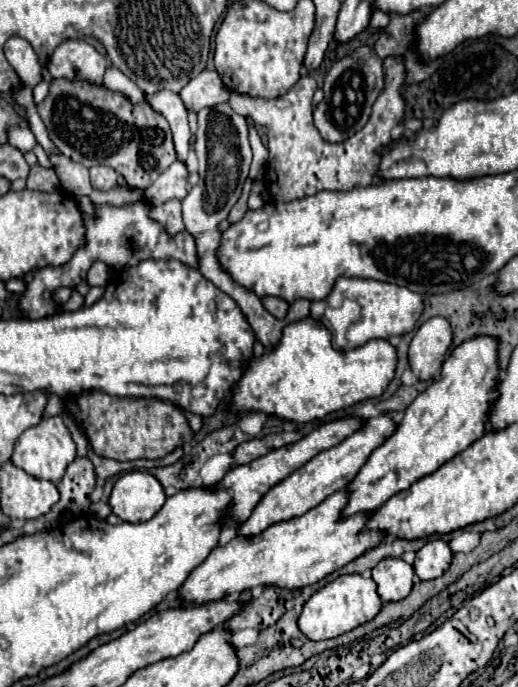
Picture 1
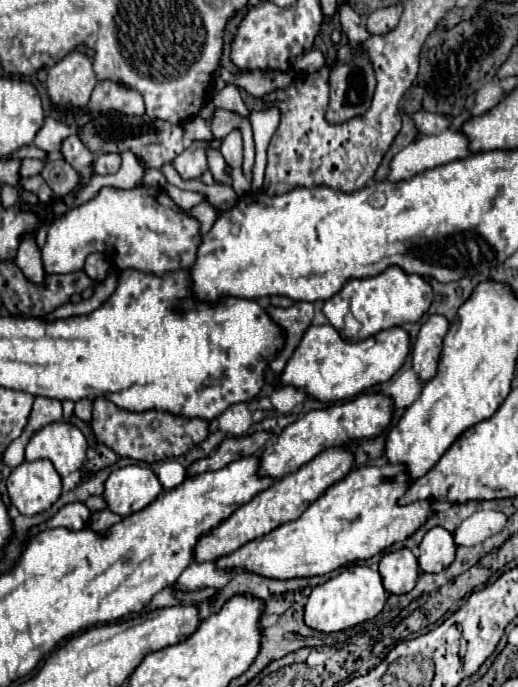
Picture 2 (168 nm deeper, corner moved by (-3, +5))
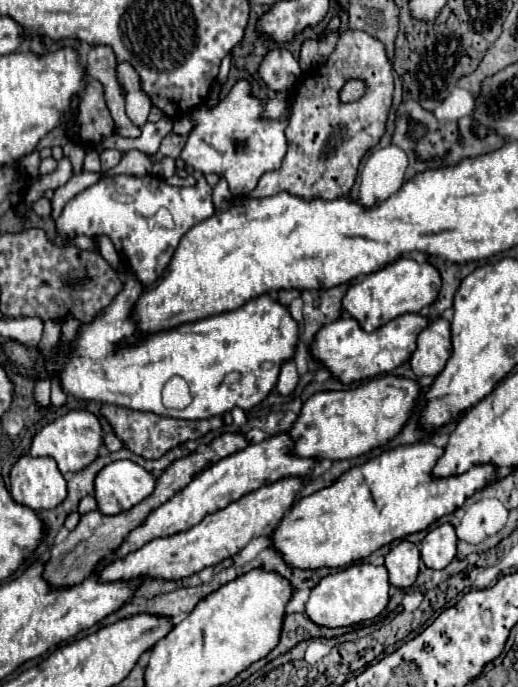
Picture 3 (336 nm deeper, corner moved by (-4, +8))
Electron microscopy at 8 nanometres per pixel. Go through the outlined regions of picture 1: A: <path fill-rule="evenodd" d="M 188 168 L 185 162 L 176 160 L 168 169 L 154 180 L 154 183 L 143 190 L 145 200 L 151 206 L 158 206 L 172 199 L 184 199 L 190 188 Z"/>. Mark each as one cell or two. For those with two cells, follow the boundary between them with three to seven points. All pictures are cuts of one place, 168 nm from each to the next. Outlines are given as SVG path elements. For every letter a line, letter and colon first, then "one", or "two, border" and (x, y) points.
A: one

